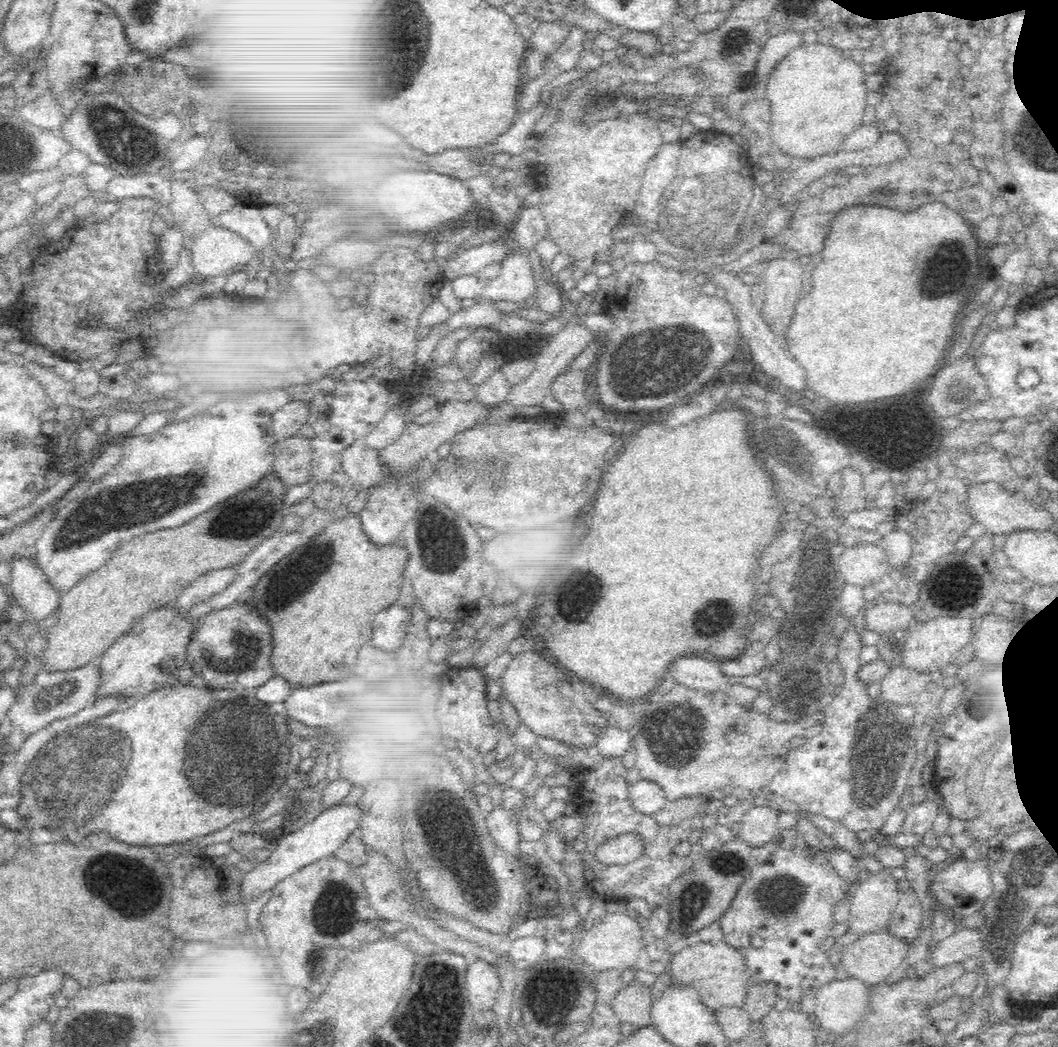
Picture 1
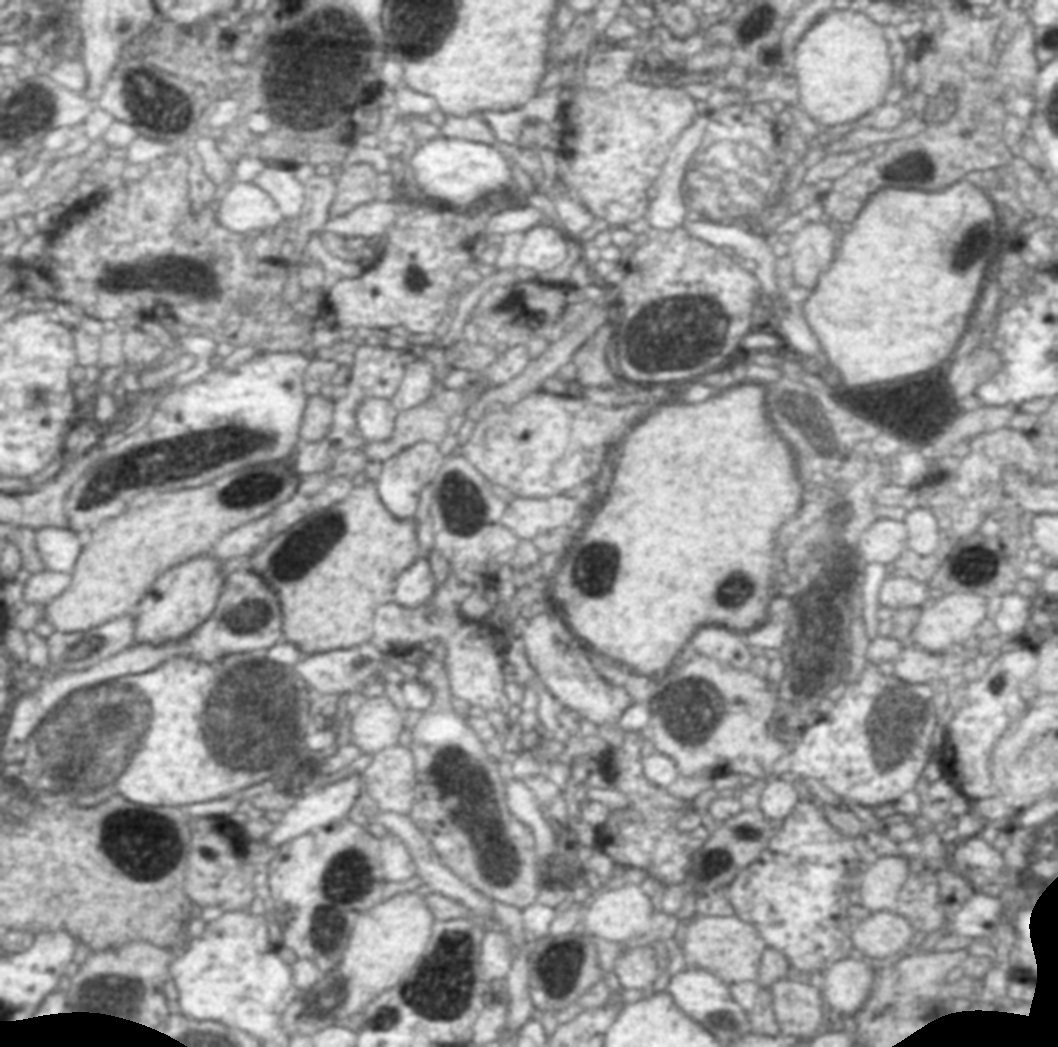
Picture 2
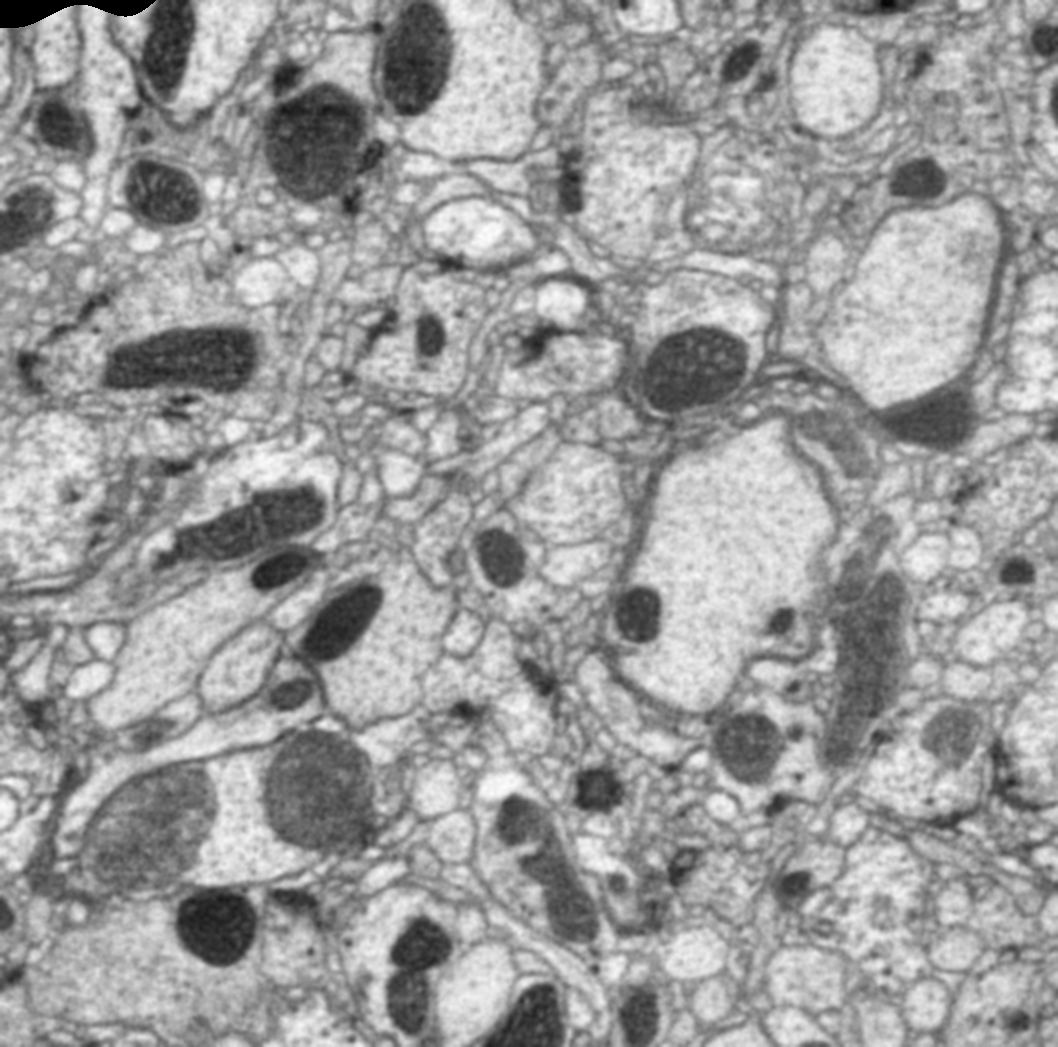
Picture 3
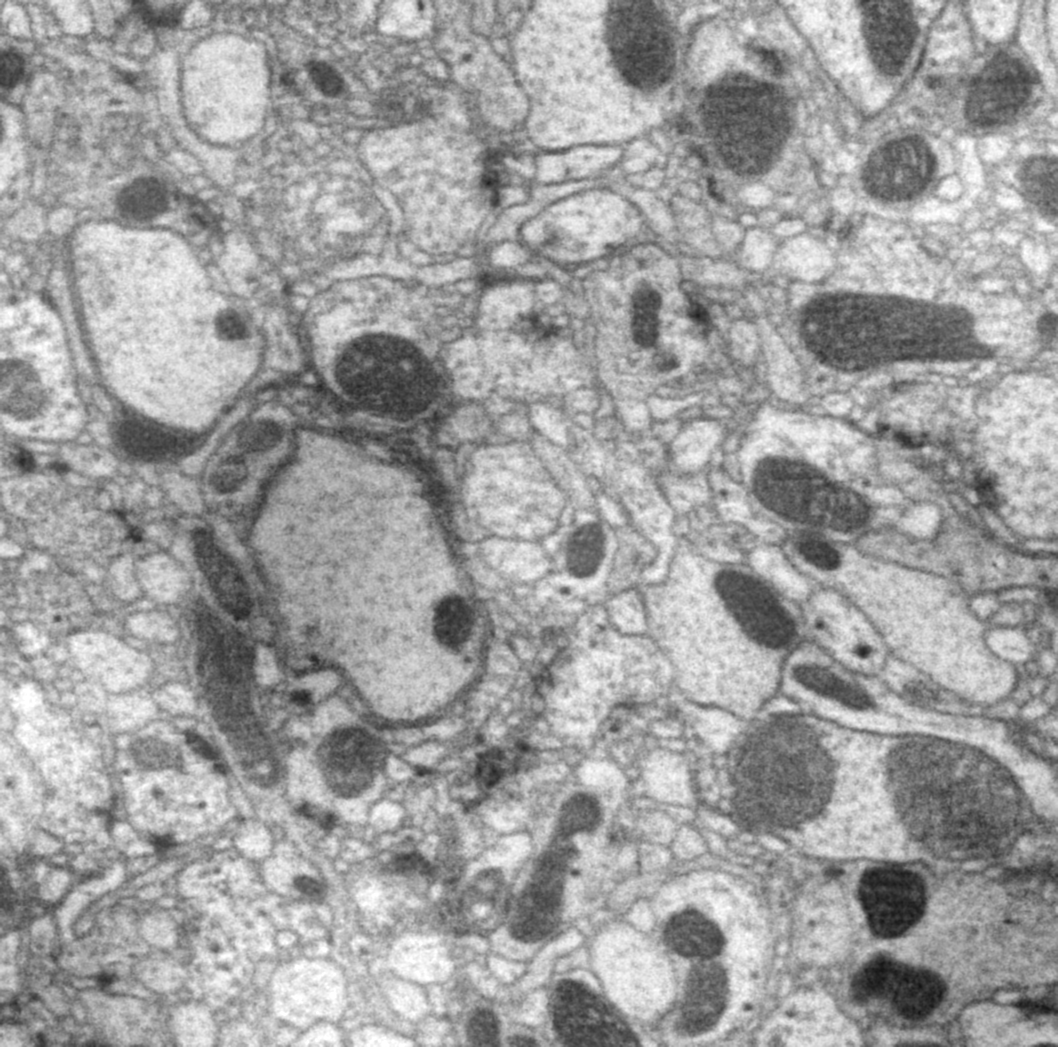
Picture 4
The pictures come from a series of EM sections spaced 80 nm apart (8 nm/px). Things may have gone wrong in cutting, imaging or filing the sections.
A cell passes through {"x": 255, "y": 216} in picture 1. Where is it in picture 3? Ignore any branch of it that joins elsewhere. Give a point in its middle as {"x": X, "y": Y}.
{"x": 299, "y": 260}

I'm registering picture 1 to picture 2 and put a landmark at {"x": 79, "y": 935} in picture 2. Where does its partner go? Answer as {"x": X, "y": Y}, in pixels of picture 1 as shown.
{"x": 67, "y": 979}

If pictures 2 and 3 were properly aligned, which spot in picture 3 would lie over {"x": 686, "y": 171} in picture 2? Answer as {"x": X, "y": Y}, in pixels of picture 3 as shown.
{"x": 693, "y": 204}

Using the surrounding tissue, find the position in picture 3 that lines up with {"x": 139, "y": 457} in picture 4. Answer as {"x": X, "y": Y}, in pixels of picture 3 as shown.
{"x": 941, "y": 439}

